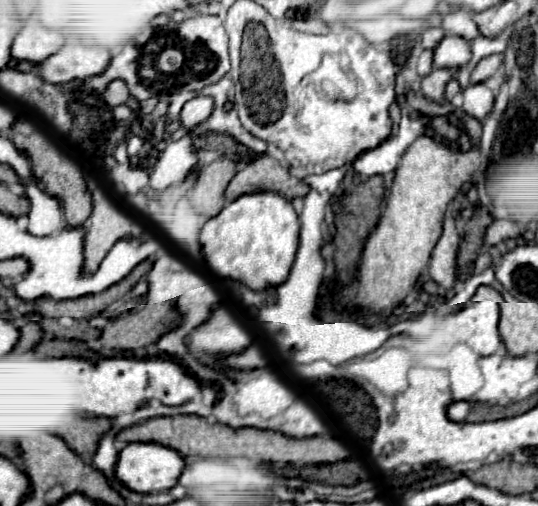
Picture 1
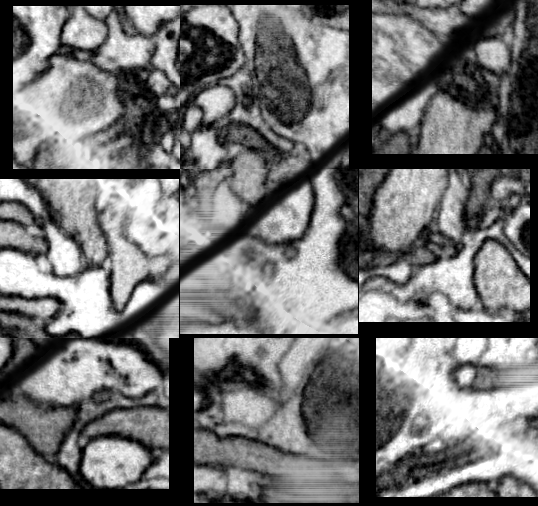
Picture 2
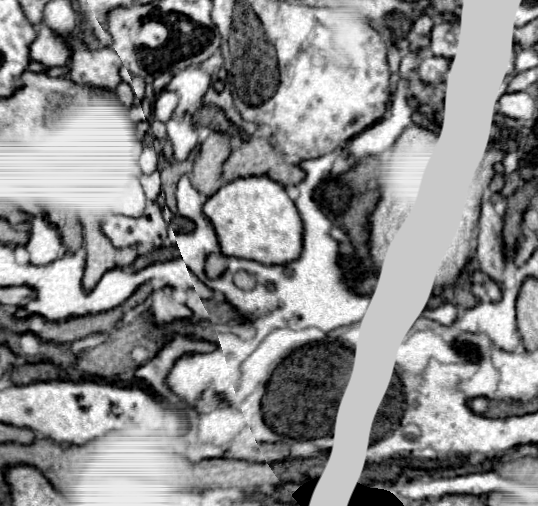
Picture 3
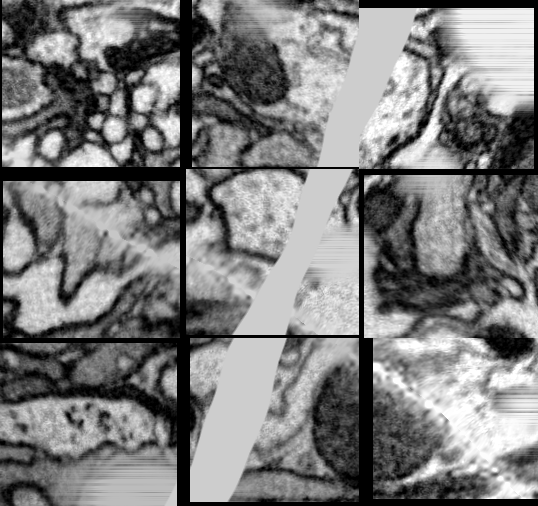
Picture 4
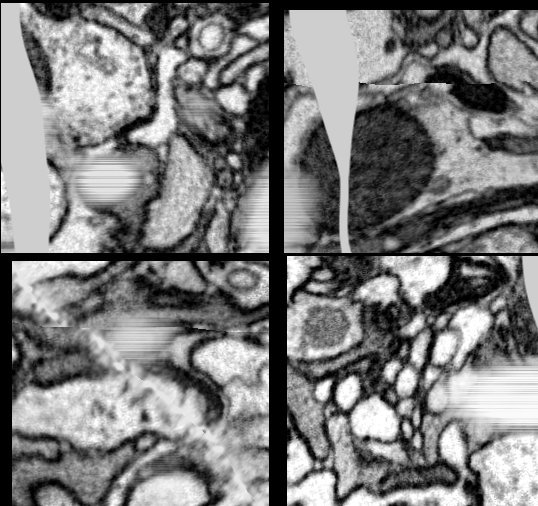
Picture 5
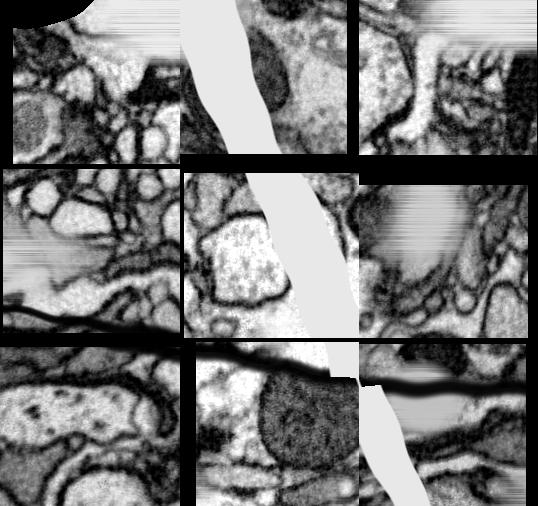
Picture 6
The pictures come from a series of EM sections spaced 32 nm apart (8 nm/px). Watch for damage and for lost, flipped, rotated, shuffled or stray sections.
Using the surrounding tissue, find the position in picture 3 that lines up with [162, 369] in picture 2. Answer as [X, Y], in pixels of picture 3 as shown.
[165, 410]

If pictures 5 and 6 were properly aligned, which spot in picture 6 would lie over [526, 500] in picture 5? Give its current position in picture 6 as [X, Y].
[255, 284]

